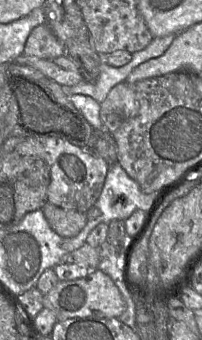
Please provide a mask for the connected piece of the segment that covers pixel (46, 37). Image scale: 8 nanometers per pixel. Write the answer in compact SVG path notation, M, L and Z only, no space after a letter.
M44 23L31 31L22 54L40 59L54 59L65 55L65 46Z

